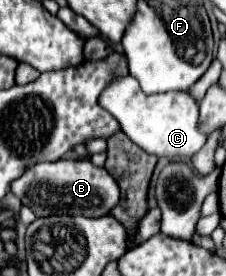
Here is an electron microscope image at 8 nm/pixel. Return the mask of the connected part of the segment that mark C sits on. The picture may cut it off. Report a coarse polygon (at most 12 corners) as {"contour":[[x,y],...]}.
{"contour":[[130,75],[100,105],[146,153],[190,161],[208,141],[190,93]]}

